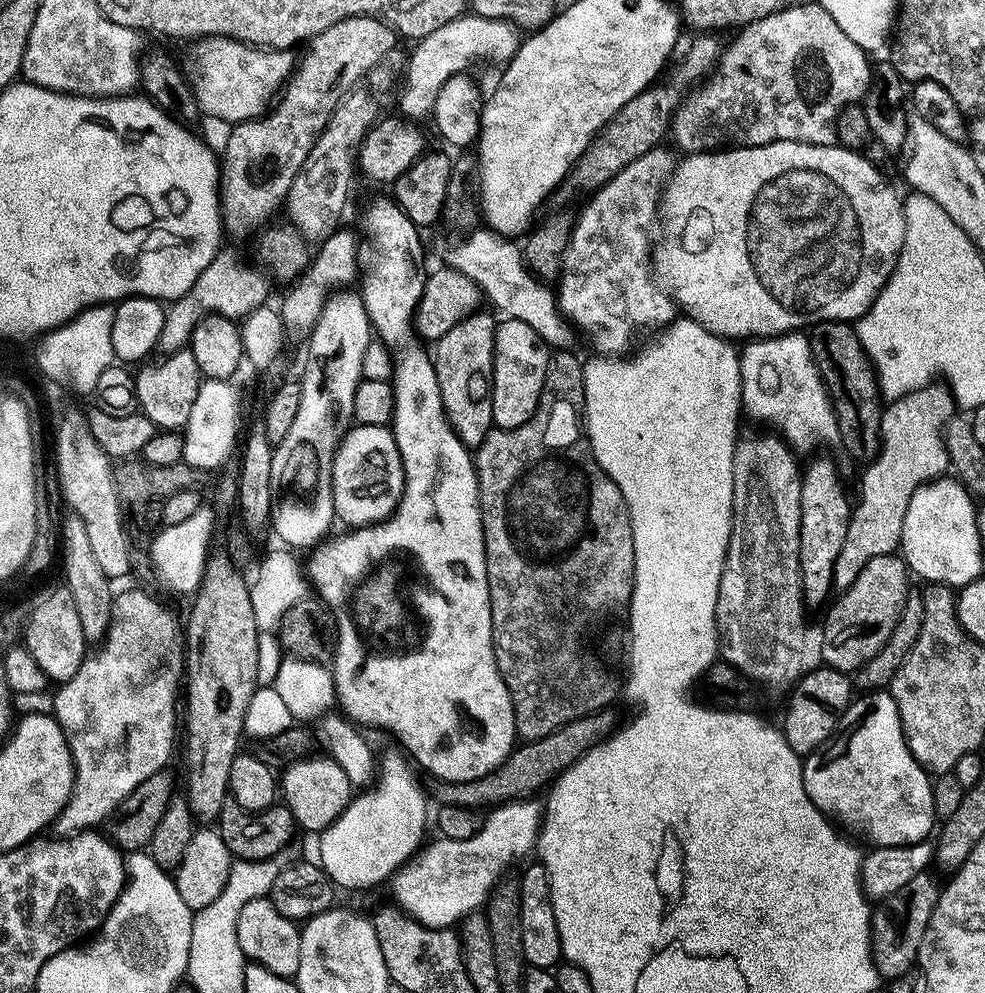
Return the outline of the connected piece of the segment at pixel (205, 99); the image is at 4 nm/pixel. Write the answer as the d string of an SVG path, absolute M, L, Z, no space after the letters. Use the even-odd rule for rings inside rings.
M200 38L191 48L192 60L196 63L194 95L200 111L205 117L224 119L228 126L263 117L285 91L298 64L291 51L251 48L227 38Z

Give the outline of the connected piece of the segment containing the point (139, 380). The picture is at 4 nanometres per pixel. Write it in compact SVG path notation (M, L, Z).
M191 350L173 352L165 355L163 359L160 365L149 363L144 366L149 368L141 367L139 369L141 372L135 373L135 403L139 411L146 418L150 418L150 422L157 430L179 433L190 422L190 414L194 414L194 402L198 402L200 385L205 379L198 370L198 361Z

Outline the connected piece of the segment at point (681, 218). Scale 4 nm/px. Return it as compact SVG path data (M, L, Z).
M782 142L781 144L767 144L761 148L733 148L731 150L721 150L715 154L692 154L679 161L675 174L667 181L662 193L662 216L672 223L672 237L664 245L657 247L654 252L654 272L659 283L674 297L679 311L689 320L695 320L702 325L707 332L712 332L715 336L723 336L726 340L733 342L751 342L757 338L771 338L773 336L786 336L790 332L798 332L807 329L809 326L818 324L829 324L837 320L840 324L852 324L858 322L871 310L874 302L879 298L881 290L888 285L892 278L892 271L896 268L896 263L900 257L900 251L904 245L904 209L902 200L896 197L896 192L884 181L884 176L868 160L863 160L864 156L859 152L854 152L843 146L833 146L823 148L817 144L795 144L794 142Z

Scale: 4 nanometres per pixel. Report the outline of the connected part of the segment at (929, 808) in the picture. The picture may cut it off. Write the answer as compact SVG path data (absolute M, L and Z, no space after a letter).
M888 690L861 695L841 718L836 735L819 752L804 760L804 785L810 802L829 821L845 824L860 836L869 836L876 848L923 844L932 831L932 835L937 831L933 783L933 777L917 762L906 742L898 702L894 702Z

